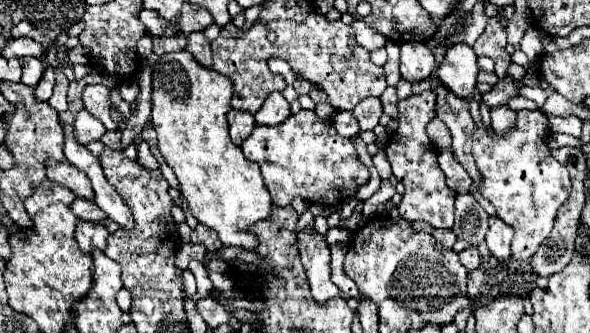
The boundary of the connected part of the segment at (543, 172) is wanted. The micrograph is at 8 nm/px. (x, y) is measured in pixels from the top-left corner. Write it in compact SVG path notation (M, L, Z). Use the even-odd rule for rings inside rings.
M521 109L517 125L505 135L489 135L483 125L473 131L473 155L481 171L483 185L481 195L491 201L497 217L507 225L513 225L515 239L511 243L513 257L529 261L545 237L553 229L553 217L557 209L567 201L571 179L559 161L549 155L547 145L549 129L541 111Z

